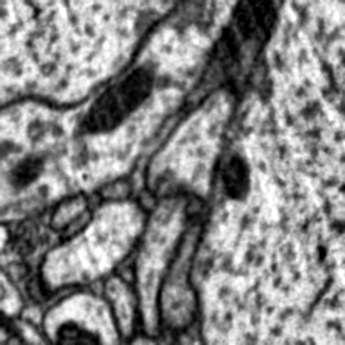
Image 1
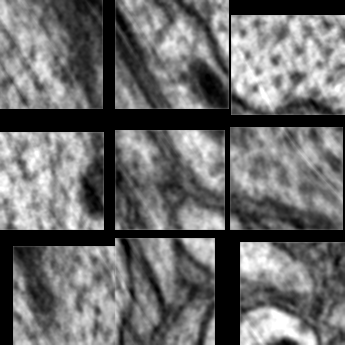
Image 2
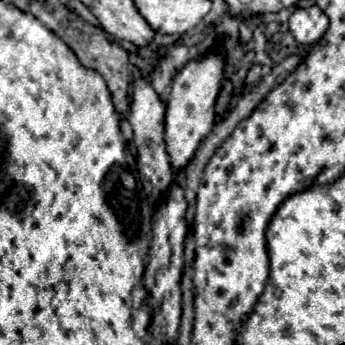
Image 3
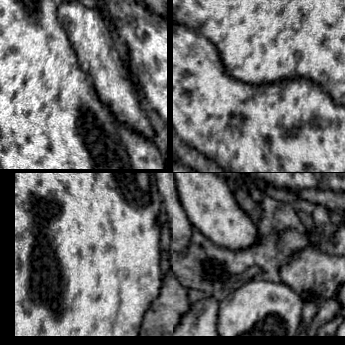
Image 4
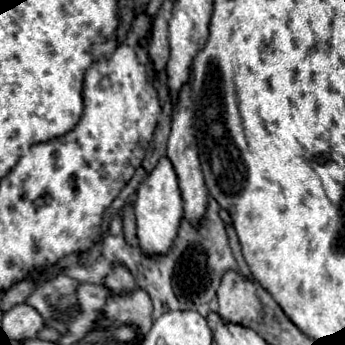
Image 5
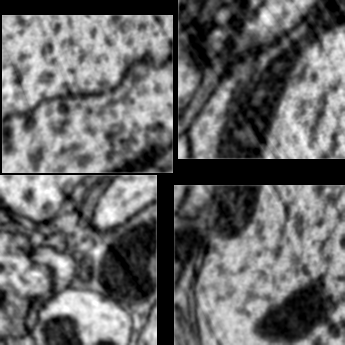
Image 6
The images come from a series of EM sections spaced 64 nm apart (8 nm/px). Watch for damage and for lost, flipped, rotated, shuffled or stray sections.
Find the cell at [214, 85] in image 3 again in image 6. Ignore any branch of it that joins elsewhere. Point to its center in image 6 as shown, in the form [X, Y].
[133, 189]

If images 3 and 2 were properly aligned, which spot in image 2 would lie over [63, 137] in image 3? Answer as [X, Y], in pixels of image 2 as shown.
[100, 275]

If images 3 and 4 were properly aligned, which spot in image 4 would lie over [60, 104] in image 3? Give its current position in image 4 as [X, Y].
[112, 279]

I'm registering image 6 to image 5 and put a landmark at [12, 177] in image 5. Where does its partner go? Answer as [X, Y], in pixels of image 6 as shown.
[22, 115]

